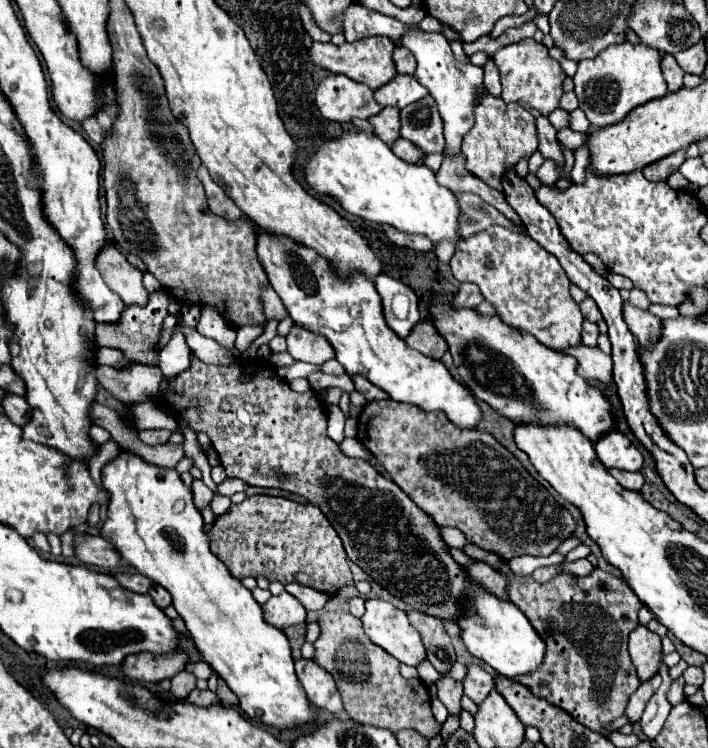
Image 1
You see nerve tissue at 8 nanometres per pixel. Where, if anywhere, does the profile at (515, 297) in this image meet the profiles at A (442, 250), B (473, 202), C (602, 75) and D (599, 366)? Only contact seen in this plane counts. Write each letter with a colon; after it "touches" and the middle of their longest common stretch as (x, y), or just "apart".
A: touches (452, 255)
B: touches (493, 226)
C: apart
D: touches (573, 346)

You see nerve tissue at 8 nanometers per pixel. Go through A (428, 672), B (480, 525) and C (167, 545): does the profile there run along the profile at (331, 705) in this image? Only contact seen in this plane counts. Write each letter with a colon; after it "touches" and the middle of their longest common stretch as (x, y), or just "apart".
A: apart
B: apart
C: touches (301, 684)

